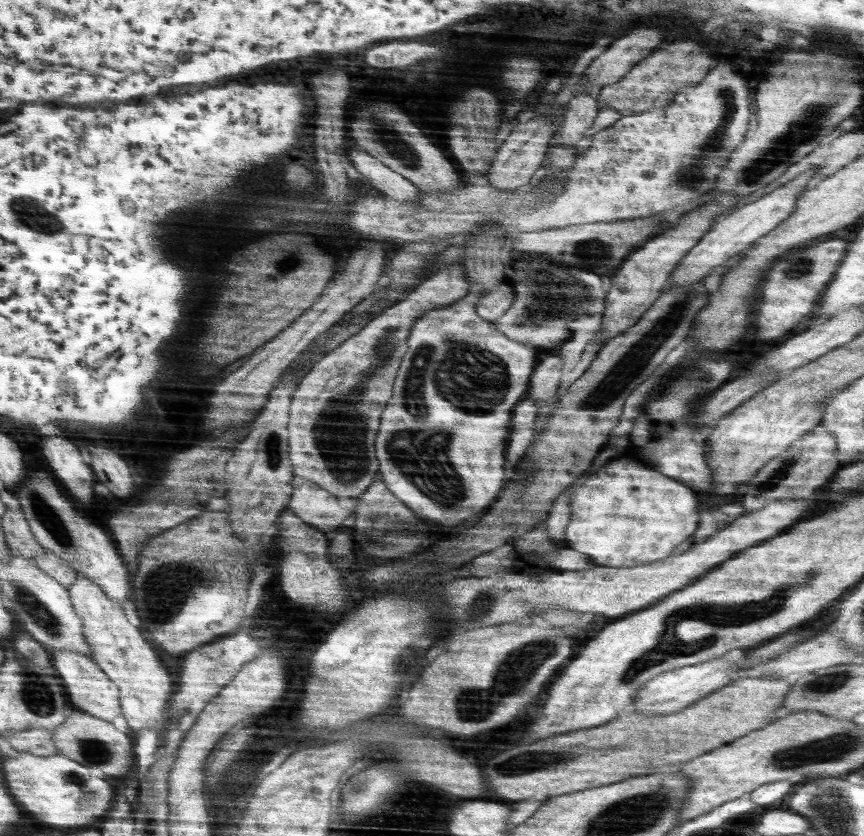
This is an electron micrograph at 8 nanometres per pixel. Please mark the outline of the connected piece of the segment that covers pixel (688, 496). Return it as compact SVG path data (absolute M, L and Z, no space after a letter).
M624 454L620 458L599 462L589 471L586 481L582 481L578 487L574 485L568 497L570 517L565 529L564 546L586 554L594 564L630 568L660 561L668 558L678 544L698 531L700 510L696 491L638 464L636 454L632 456Z

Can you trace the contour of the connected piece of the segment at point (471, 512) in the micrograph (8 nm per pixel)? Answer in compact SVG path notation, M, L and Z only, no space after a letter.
M466 298L432 309L416 319L407 344L393 396L384 409L375 440L378 472L382 473L388 490L408 508L446 526L458 526L472 516L488 514L498 500L506 478L504 446L510 438L512 414L528 392L537 347L512 342L500 331L492 330L492 322L480 317L474 301Z

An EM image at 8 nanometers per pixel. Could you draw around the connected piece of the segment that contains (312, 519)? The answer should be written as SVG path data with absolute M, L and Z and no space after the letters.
M295 476L288 479L288 486L292 488L288 506L306 525L326 533L347 524L346 518L350 520L352 506L344 504L344 500L338 500L327 490L306 486L302 482L298 484Z

